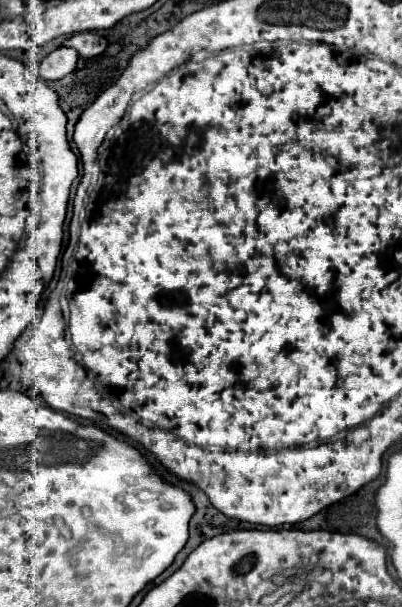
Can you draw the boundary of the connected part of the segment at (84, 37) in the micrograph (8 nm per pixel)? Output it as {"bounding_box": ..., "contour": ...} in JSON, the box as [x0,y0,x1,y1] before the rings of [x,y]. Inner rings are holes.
{"bounding_box":[63,32,107,58],"contour":[[[81,32],[81,34],[75,34],[69,40],[65,40],[63,44],[65,46],[73,46],[83,58],[99,56],[107,48],[107,40],[101,34],[97,34],[97,32]]]}

